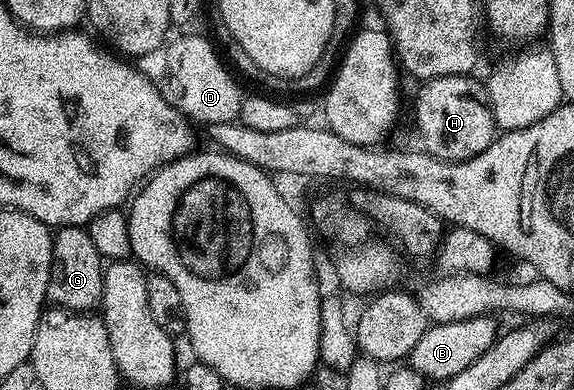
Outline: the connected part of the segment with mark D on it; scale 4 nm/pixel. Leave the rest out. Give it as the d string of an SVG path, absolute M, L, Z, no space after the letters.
M184 34L171 42L172 39L163 51L162 93L165 100L179 114L193 123L204 122L205 127L237 121L240 116L242 91L239 84L232 79L233 71L226 65L225 59L216 55L211 40L200 34Z

